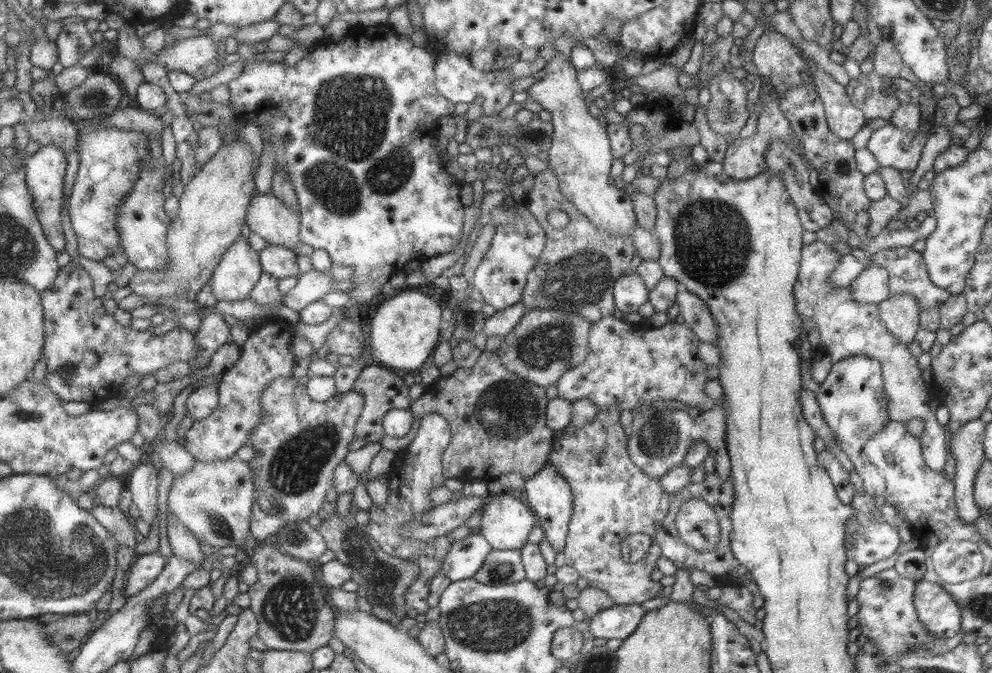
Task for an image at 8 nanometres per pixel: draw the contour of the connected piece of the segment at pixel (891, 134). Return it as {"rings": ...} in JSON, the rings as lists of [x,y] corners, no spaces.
{"rings":[[[890,122],[870,134],[865,148],[875,157],[878,166],[890,166],[895,170],[914,171],[926,136],[919,133],[919,127],[913,132],[903,132]]]}

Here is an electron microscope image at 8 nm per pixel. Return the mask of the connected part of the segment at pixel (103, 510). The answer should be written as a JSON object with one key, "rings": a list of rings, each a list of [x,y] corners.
{"rings":[[[99,504],[94,505],[91,511],[94,517],[118,538],[121,546],[127,547],[129,550],[137,548],[139,540],[137,540],[136,528],[133,528],[134,524],[129,522],[129,516],[123,510]]]}

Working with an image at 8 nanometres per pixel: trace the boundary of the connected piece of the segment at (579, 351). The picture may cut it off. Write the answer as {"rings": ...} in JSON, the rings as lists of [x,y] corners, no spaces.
{"rings":[[[527,309],[513,330],[503,336],[503,341],[495,350],[500,363],[517,376],[546,389],[555,385],[565,370],[579,366],[588,353],[587,339],[592,322],[585,320],[574,312],[560,311],[559,309]]]}

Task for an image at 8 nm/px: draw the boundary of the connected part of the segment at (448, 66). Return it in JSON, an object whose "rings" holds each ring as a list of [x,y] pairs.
{"rings":[[[443,54],[437,56],[434,63],[434,86],[439,95],[453,104],[465,102],[470,106],[480,99],[483,115],[497,115],[500,110],[503,110],[511,102],[511,96],[514,93],[511,84],[515,79],[501,74],[502,71],[479,72],[469,64],[467,59],[452,58],[449,54]]]}

